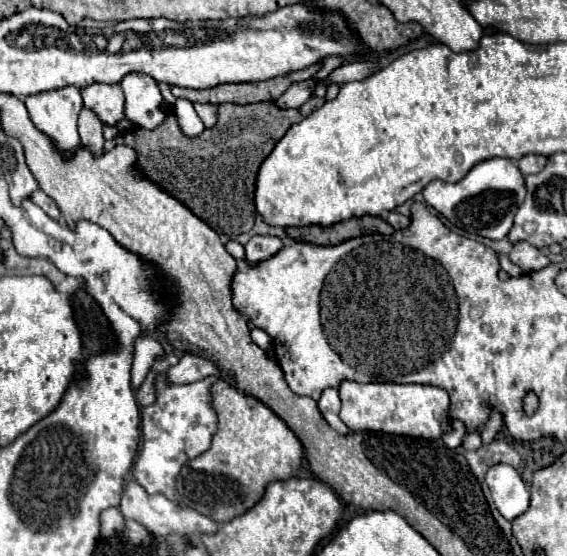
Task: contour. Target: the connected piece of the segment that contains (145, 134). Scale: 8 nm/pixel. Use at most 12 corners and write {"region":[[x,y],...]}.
{"region":[[222,103],[186,137],[132,129],[134,169],[218,235],[254,225],[260,163],[324,105]]}

